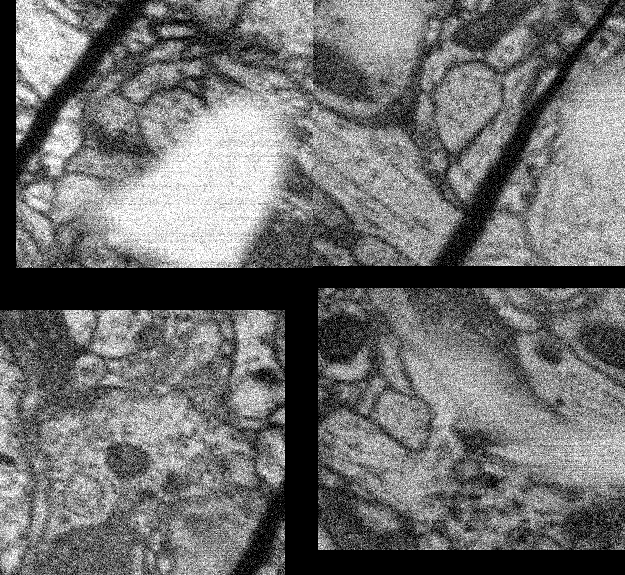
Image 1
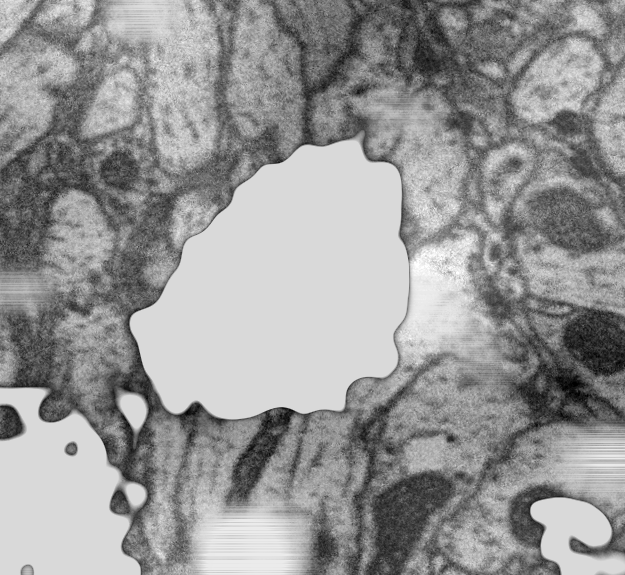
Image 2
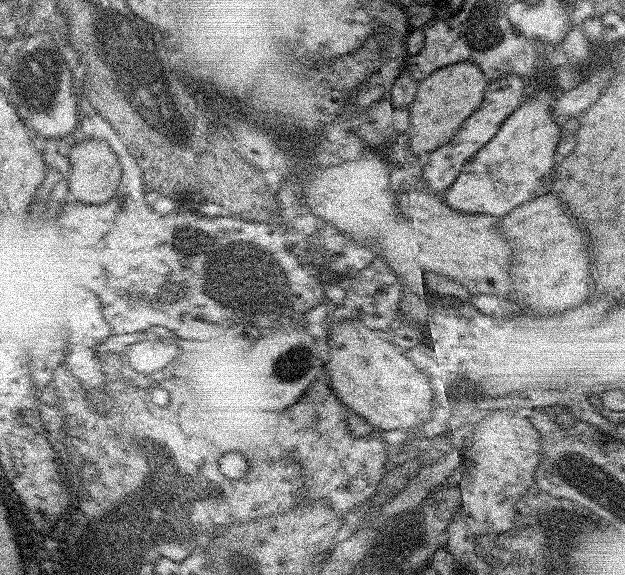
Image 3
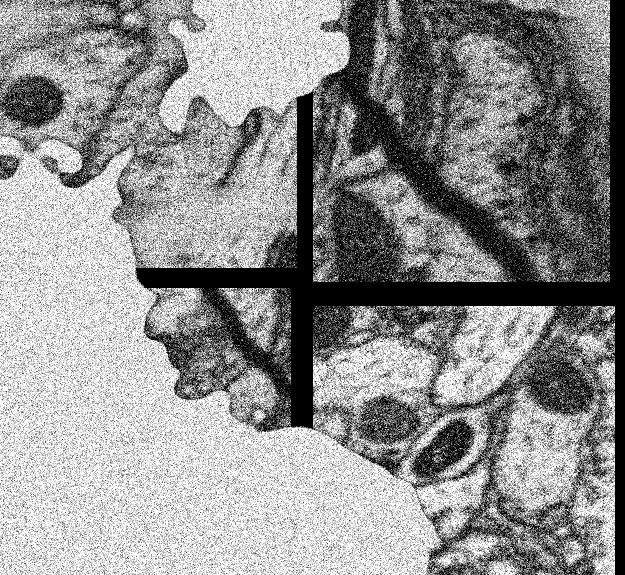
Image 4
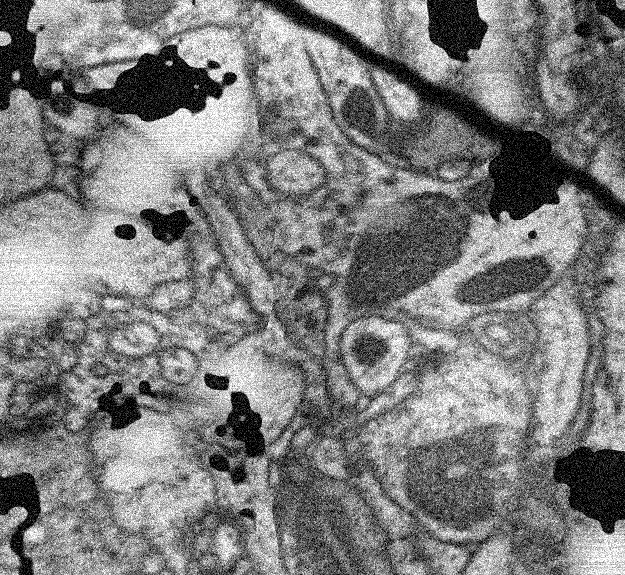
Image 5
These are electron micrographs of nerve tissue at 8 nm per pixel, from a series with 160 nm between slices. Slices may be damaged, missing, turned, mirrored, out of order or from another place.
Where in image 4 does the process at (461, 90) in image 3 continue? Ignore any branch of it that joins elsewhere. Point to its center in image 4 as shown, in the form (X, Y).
(553, 408)

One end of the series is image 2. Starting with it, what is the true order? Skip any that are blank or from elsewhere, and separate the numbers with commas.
2, 4, 5, 3, 1

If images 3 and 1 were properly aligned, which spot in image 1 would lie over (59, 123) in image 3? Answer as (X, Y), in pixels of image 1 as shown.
(366, 363)

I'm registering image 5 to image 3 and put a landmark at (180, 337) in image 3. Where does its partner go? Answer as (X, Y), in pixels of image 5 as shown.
(470, 308)

